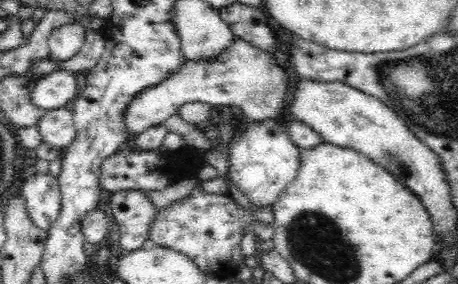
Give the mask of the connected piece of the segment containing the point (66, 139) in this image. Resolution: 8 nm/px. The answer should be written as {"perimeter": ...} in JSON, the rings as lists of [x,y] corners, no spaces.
{"perimeter":[[[69,107],[46,111],[38,122],[36,129],[44,143],[66,149],[75,138],[73,115]]]}

